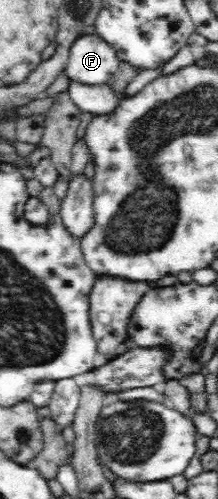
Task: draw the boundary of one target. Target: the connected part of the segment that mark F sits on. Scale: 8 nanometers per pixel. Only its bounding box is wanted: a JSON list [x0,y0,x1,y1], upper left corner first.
[64,34,121,85]

